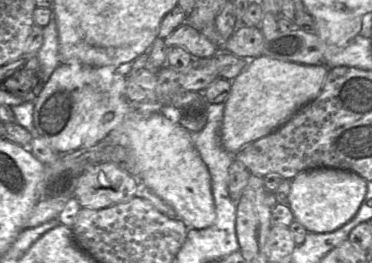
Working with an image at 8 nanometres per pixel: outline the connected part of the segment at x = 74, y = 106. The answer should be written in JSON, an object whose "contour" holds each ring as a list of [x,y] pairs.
{"contour":[[[79,61],[60,63],[44,83],[34,102],[37,136],[42,137],[53,150],[67,153],[92,147],[105,139],[110,132],[117,131],[128,139],[128,146],[124,148],[129,149],[135,158],[137,179],[141,185],[170,205],[188,229],[202,230],[210,227],[216,219],[211,176],[192,142],[191,133],[160,112],[143,114],[133,109],[133,104],[126,98],[125,80],[123,70],[115,67],[95,67]]]}

